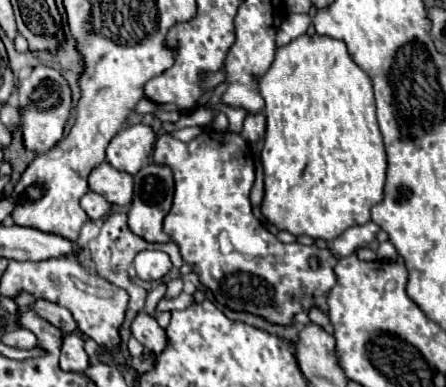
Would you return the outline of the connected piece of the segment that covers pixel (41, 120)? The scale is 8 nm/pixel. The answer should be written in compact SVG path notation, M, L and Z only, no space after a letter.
M39 65L31 71L31 75L27 79L23 79L19 83L17 91L19 91L19 107L21 107L23 145L25 145L25 149L29 149L37 155L47 153L63 137L63 129L65 129L69 113L71 113L71 89L59 71Z

